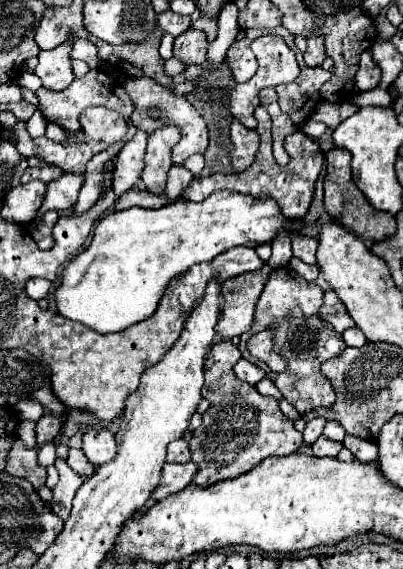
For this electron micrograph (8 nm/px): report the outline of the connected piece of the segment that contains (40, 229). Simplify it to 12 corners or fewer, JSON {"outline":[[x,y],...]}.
{"outline":[[51,210],[35,228],[31,238],[41,250],[53,248],[53,226],[59,214]]}

